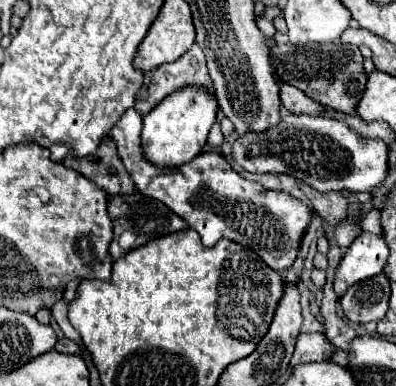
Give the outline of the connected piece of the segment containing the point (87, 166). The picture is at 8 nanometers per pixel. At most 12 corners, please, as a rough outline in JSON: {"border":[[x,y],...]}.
{"border":[[107,136],[87,158],[67,168],[93,180],[109,196],[135,190],[115,142]]}

